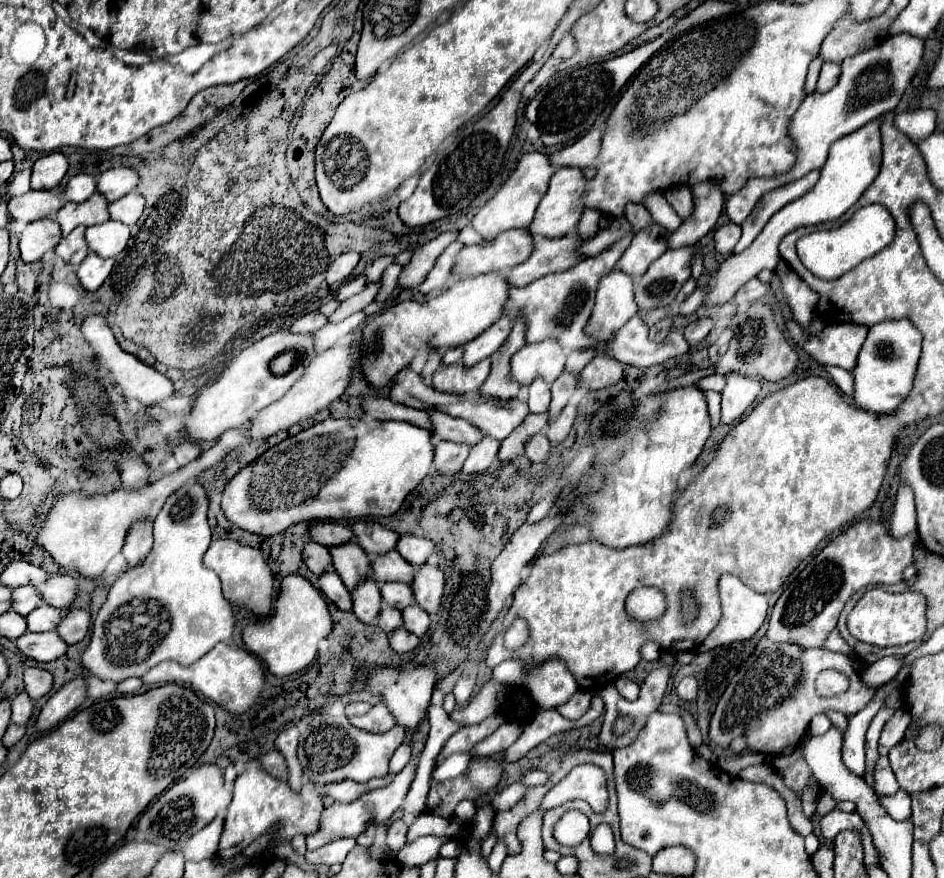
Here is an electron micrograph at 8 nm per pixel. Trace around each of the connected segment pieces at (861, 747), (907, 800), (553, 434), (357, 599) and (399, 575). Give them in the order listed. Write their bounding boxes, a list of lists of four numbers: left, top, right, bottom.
[[843,679,897,777],[879,791,911,821],[545,403,577,447],[351,579,381,625],[371,551,415,583]]

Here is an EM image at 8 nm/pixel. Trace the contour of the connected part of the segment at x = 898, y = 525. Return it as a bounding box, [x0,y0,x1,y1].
[891,485,917,537]

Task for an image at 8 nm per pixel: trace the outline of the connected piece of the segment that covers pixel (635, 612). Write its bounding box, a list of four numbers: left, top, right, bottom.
[627,587,665,623]

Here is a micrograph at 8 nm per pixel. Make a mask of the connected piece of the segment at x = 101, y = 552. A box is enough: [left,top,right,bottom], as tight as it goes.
[37,427,245,579]

